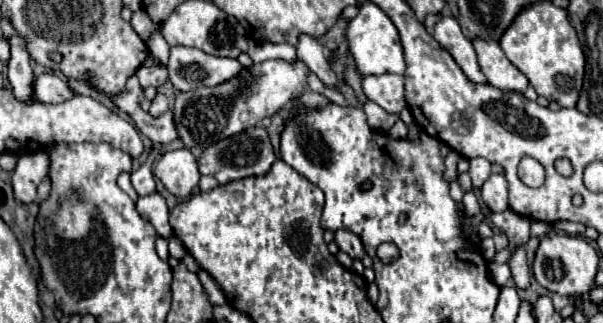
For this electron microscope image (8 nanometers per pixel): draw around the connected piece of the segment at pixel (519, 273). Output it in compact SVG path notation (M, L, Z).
M519 246L515 250L513 258L509 260L509 268L511 268L517 288L521 288L521 290L529 288L529 268L527 268L527 260L525 260L525 246Z

